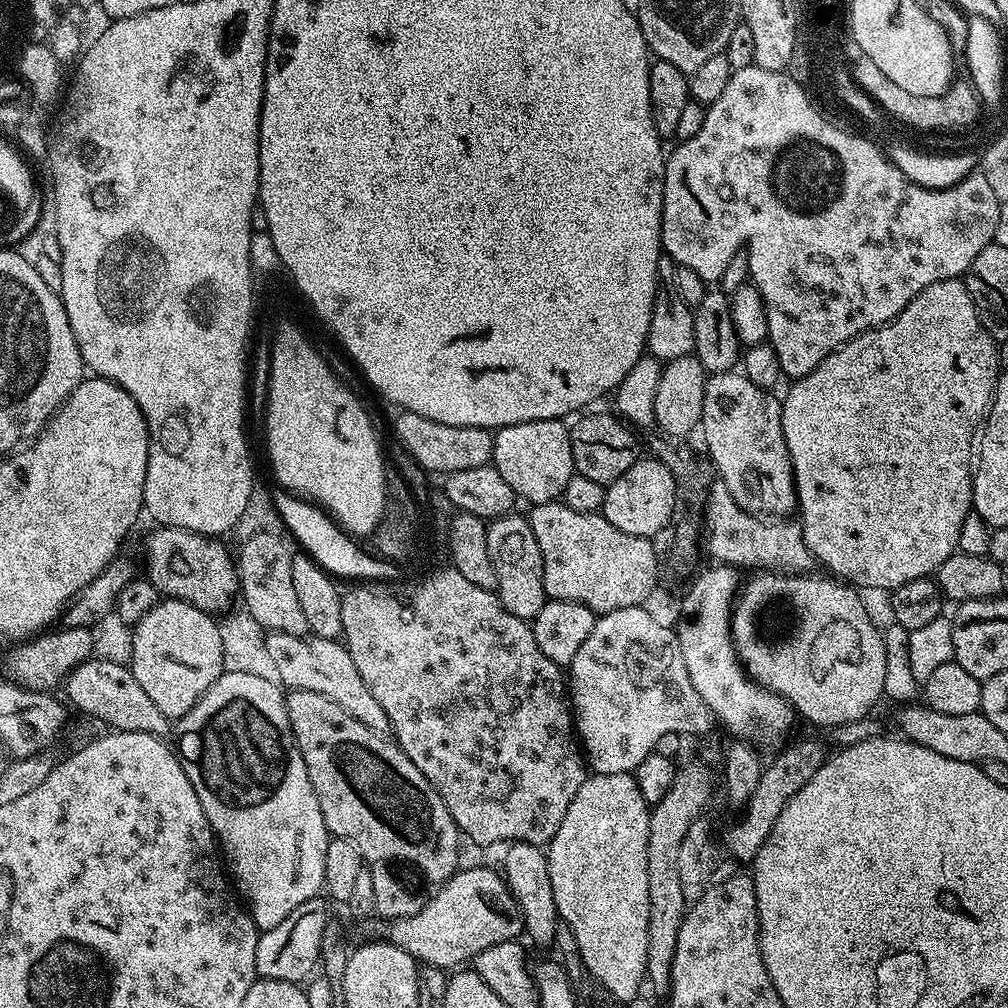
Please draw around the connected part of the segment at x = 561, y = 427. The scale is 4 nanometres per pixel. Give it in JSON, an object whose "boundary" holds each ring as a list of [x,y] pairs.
{"boundary":[[[535,420],[518,422],[495,429],[492,437],[493,468],[506,478],[510,490],[529,505],[559,501],[566,490],[566,482],[574,475],[572,433],[564,420]]]}

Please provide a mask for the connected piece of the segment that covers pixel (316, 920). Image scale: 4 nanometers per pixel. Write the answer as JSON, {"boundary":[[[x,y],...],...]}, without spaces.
{"boundary":[[[323,895],[310,898],[302,902],[302,906],[294,906],[294,910],[290,910],[290,914],[286,914],[286,918],[278,922],[278,926],[260,932],[258,950],[254,950],[256,974],[259,979],[300,984],[317,971],[321,963],[323,931],[330,921],[327,903],[329,904],[329,901]]]}

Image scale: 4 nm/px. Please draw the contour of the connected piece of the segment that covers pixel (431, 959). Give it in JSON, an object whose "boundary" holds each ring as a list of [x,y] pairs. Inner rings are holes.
{"boundary":[[[461,867],[450,879],[425,899],[418,914],[398,918],[387,925],[387,939],[394,946],[406,950],[420,964],[435,968],[456,970],[467,962],[475,961],[486,946],[515,940],[524,932],[520,907],[508,889],[507,879],[492,868]]]}

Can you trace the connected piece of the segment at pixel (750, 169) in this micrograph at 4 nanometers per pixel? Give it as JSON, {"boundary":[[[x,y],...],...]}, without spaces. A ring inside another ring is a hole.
{"boundary":[[[756,63],[738,68],[726,84],[718,100],[707,105],[702,122],[702,130],[694,134],[694,138],[679,141],[677,148],[667,153],[664,161],[664,201],[662,202],[662,234],[661,249],[676,264],[690,267],[698,278],[705,282],[719,281],[720,275],[729,265],[736,251],[746,245],[751,253],[751,263],[758,266],[764,264],[780,264],[780,284],[759,285],[760,293],[768,315],[767,343],[774,346],[778,354],[781,373],[788,378],[799,378],[810,374],[828,357],[848,340],[853,340],[861,332],[870,328],[878,328],[881,324],[889,324],[901,312],[906,310],[910,301],[926,286],[939,280],[954,280],[967,273],[970,262],[978,258],[987,244],[994,241],[994,226],[998,226],[1000,201],[994,196],[993,188],[981,174],[971,174],[958,181],[950,188],[929,189],[908,180],[902,170],[892,164],[884,152],[874,145],[868,147],[852,136],[841,135],[824,124],[822,114],[813,104],[811,96],[802,85],[786,73],[775,68],[764,70]]]}

